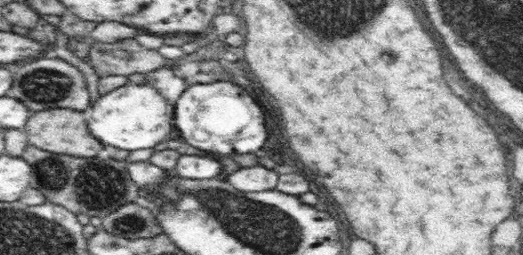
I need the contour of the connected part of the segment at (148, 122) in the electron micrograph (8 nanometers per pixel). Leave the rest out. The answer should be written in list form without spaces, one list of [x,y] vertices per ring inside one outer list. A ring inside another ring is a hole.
[[[134,83],[119,86],[117,90],[112,90],[105,96],[99,96],[90,106],[93,114],[88,120],[89,132],[101,140],[103,144],[111,144],[121,150],[145,150],[145,148],[155,148],[159,142],[163,142],[171,130],[171,108],[170,103],[165,102],[156,88],[149,85],[139,85]]]

